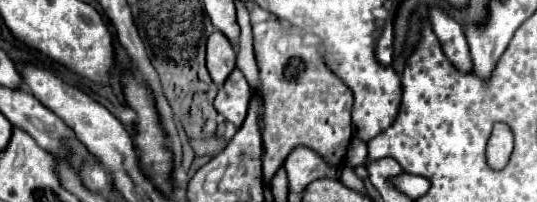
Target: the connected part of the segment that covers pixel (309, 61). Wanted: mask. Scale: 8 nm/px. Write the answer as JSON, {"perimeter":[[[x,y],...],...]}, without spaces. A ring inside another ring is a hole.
{"perimeter":[[[276,18],[258,22],[252,26],[254,52],[260,70],[262,92],[262,122],[264,122],[264,178],[270,186],[270,178],[278,166],[286,160],[290,150],[298,144],[314,148],[328,164],[338,166],[344,160],[346,146],[352,138],[352,92],[342,80],[338,80],[322,60],[318,48],[304,48],[298,36],[290,36],[282,30]],[[278,44],[284,48],[278,50]]]}

